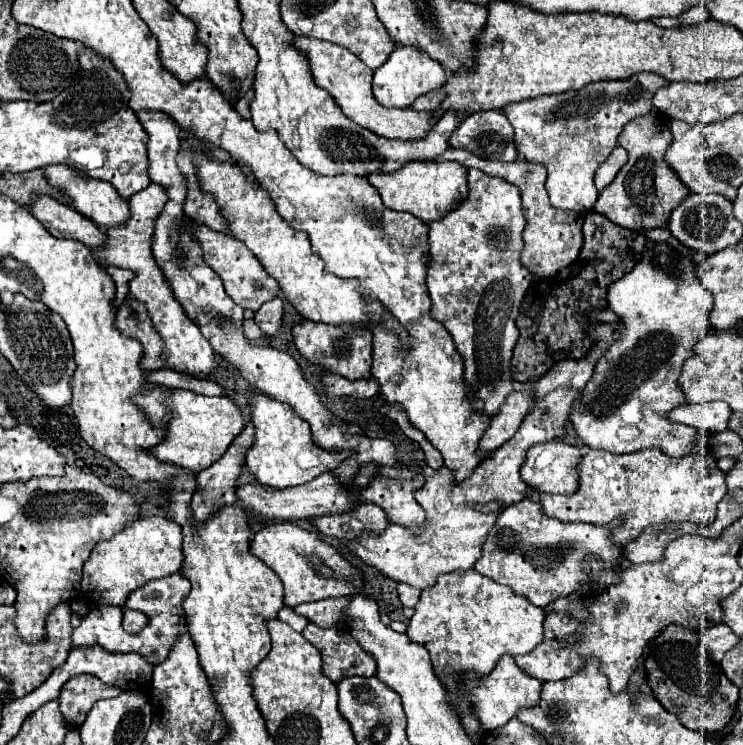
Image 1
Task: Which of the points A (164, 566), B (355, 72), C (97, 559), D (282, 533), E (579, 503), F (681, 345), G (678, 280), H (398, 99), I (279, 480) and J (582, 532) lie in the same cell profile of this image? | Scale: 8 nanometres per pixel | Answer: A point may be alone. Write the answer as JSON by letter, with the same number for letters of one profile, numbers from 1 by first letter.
{"A":1,"B":2,"C":1,"D":3,"E":4,"F":5,"G":5,"H":6,"I":7,"J":8}

